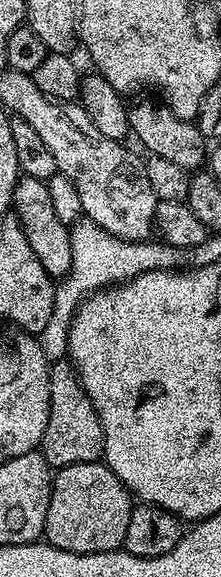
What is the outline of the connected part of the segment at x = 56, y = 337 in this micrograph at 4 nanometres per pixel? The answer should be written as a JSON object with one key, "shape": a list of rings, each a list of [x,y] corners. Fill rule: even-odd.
{"shape":[[[87,220],[75,223],[71,227],[71,232],[70,248],[74,252],[72,271],[56,286],[54,312],[46,323],[46,328],[42,328],[42,332],[38,335],[42,356],[46,356],[49,363],[59,362],[67,355],[68,333],[76,309],[97,290],[129,282],[134,276],[142,276],[151,270],[171,270],[189,265],[189,251],[178,250],[160,240],[127,242],[118,236],[110,236],[110,232]]]}

